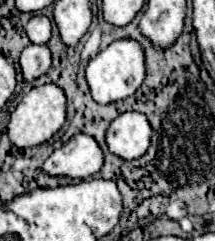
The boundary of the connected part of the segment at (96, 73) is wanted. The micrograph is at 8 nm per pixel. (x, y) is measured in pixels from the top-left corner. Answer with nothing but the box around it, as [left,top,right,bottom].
[86,38,146,104]

